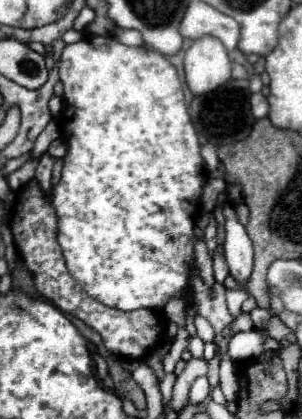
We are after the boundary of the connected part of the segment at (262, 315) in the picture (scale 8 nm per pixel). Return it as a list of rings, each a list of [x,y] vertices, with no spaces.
[[[254,308],[254,310],[250,312],[250,316],[252,316],[252,322],[254,322],[254,328],[266,334],[266,332],[268,332],[268,326],[270,326],[270,318],[272,318],[272,314],[270,314],[268,310]]]

